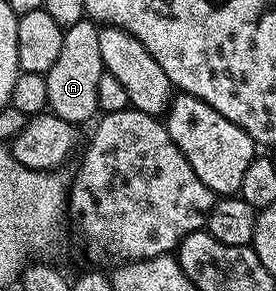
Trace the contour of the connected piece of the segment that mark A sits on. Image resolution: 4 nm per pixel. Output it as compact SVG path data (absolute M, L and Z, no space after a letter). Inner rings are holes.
M88 17L65 28L63 50L60 51L55 65L51 65L51 69L44 74L47 81L48 110L74 125L82 125L89 118L92 120L99 111L99 77L107 74L99 50L100 32L101 27Z

